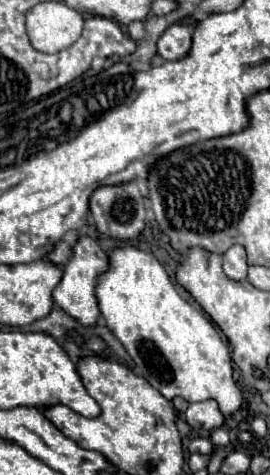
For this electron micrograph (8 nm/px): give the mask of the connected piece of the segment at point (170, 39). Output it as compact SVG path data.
M174 23L158 39L158 55L166 61L184 59L192 47L192 29L182 23Z

